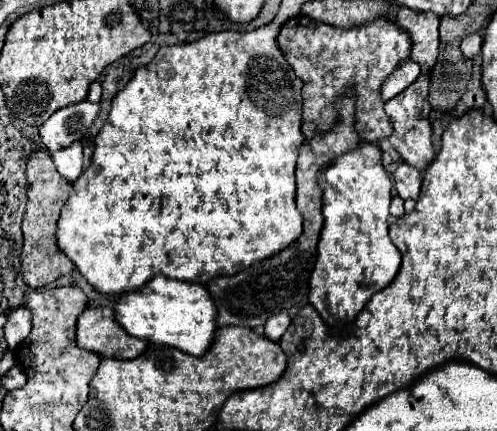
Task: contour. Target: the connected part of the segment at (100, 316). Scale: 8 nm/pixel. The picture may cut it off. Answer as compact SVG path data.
M88 307L78 317L76 339L82 349L114 359L136 359L148 347L148 341L128 335L116 323L112 307Z

